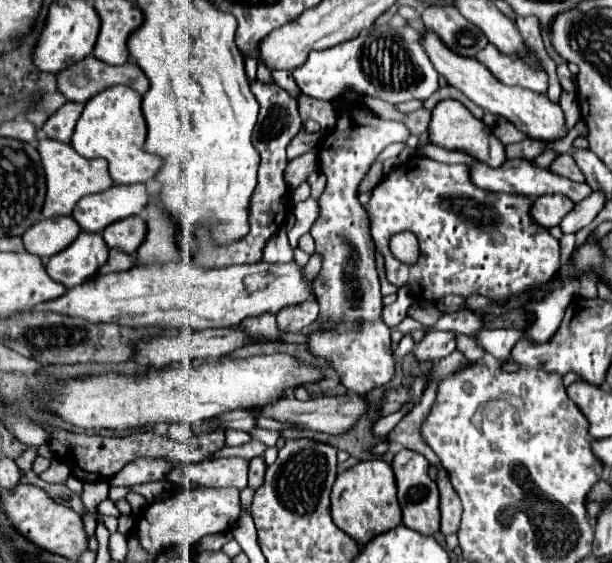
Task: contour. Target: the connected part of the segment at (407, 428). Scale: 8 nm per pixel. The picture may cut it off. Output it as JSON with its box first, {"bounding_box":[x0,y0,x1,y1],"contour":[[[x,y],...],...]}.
{"bounding_box":[390,381,440,465],"contour":[[[438,381],[430,383],[426,387],[422,399],[416,403],[416,407],[390,431],[392,441],[398,441],[406,449],[422,453],[430,461],[430,465],[440,465],[440,459],[436,459],[434,451],[424,443],[424,439],[420,435],[420,423],[424,423],[424,419],[428,417],[428,411],[432,409],[432,403],[436,401],[436,387],[438,387]]]}

